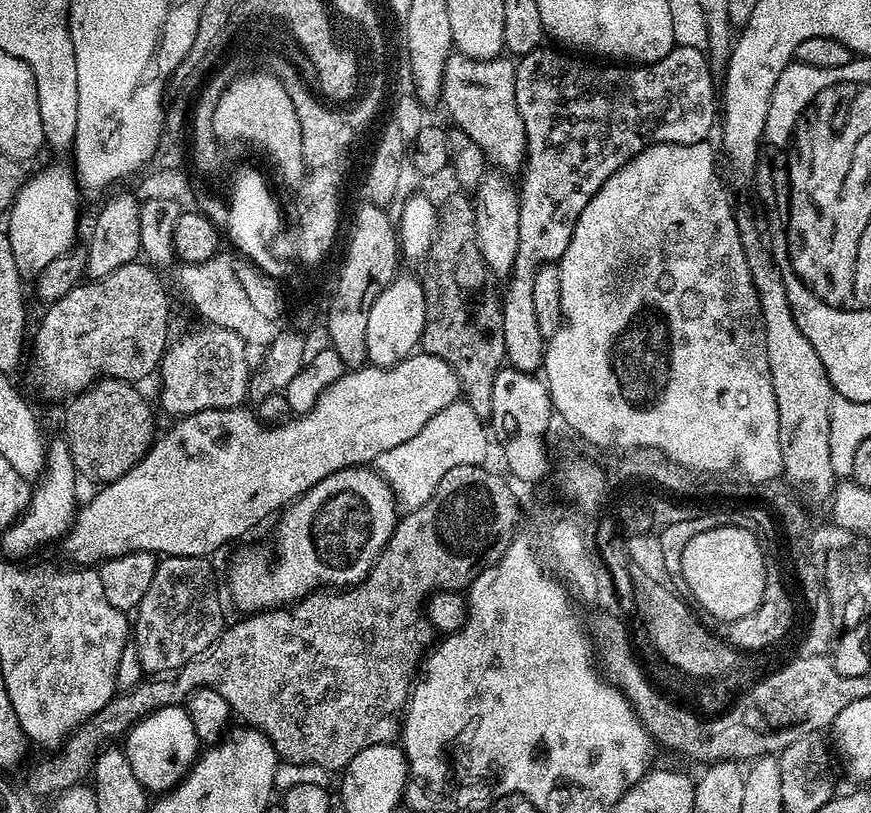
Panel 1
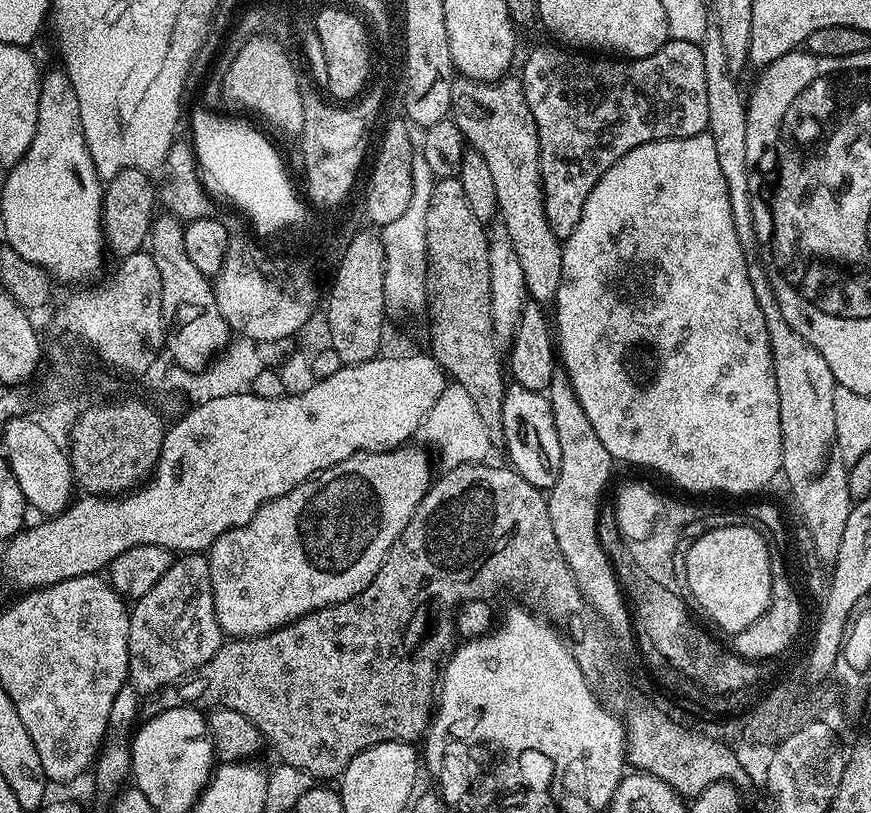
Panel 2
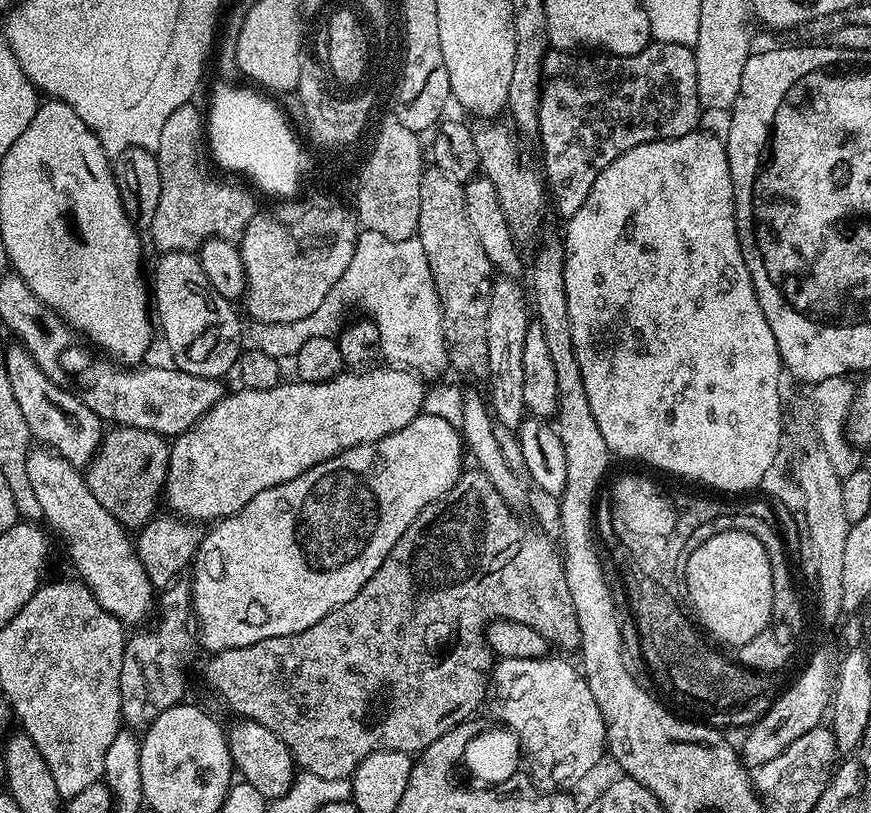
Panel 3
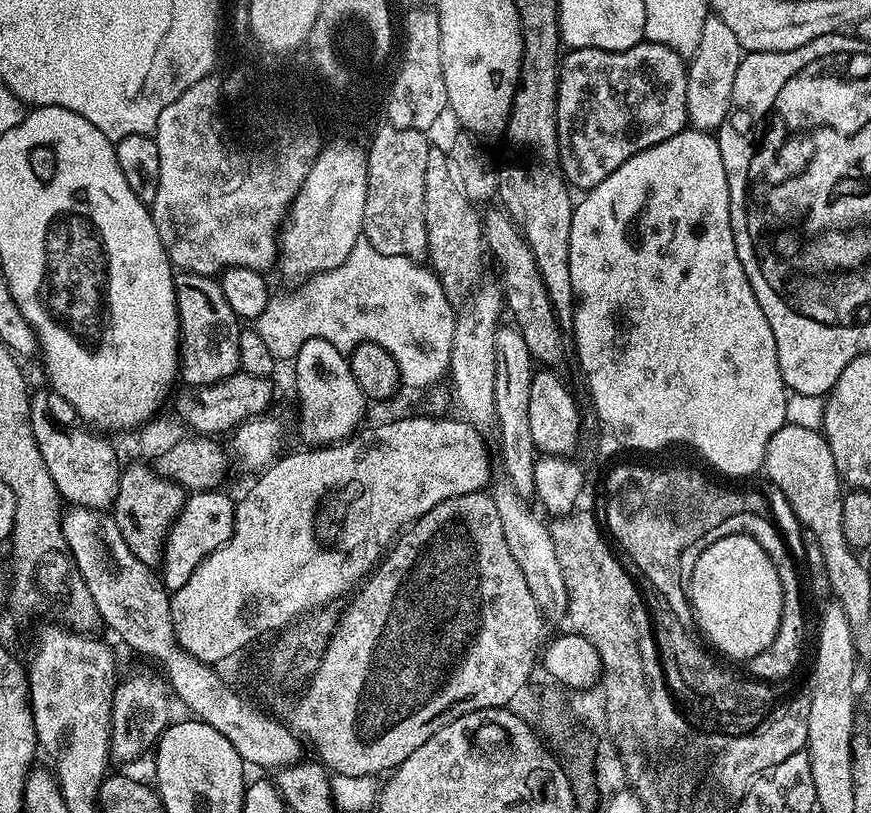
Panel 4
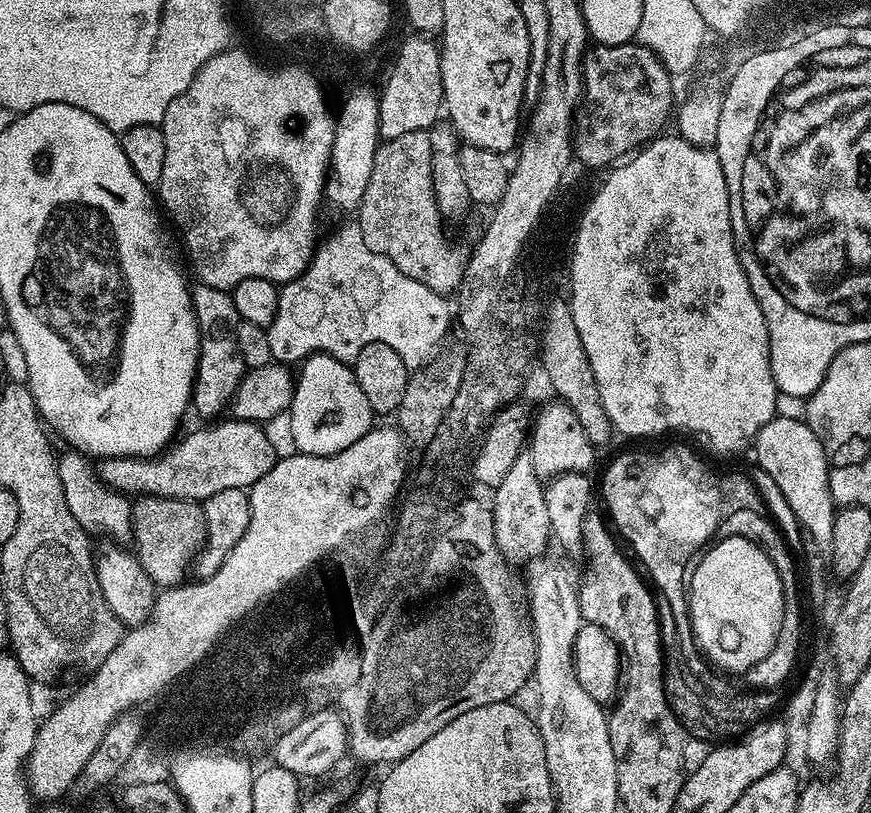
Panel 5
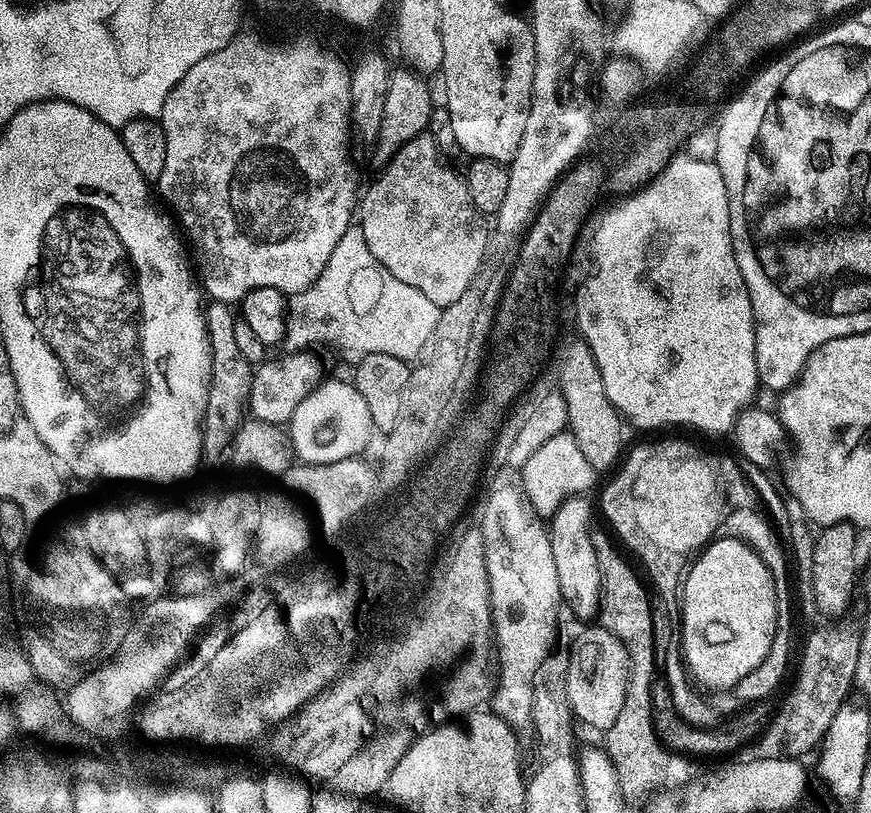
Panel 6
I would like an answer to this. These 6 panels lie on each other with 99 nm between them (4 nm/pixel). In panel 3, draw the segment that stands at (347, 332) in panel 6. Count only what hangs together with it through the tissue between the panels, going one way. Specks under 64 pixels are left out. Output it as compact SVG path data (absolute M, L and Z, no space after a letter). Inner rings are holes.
M367 230L357 235L354 258L350 258L346 274L334 282L330 294L326 294L322 306L318 306L314 314L293 324L253 323L251 343L262 353L284 362L287 356L288 359L296 357L298 350L302 350L310 338L335 337L345 323L344 315L351 308L361 308L364 311L361 313L374 322L380 335L383 359L389 365L402 368L428 382L443 377L440 375L449 371L444 315L434 278L430 274L430 262L426 262L419 239L387 240L382 234Z

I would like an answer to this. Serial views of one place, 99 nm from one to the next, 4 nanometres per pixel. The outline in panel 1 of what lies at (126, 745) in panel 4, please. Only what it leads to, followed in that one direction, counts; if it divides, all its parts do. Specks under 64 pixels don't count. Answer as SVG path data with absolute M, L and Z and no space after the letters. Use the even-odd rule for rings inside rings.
M168 556L156 565L154 579L135 609L136 622L132 626L132 640L143 673L160 676L176 672L208 651L226 627L212 563L203 556Z

